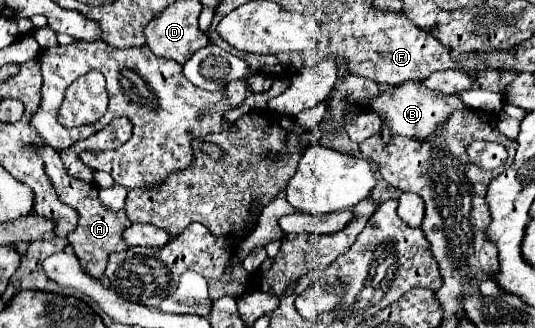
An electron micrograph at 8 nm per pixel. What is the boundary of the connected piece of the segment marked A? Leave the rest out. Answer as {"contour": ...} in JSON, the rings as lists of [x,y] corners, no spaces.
{"contour":[[[39,147],[37,153],[45,161],[45,173],[47,173],[49,181],[53,183],[53,187],[57,189],[59,199],[79,213],[79,223],[77,223],[75,231],[69,233],[69,237],[67,237],[69,245],[73,247],[77,259],[81,261],[81,267],[85,267],[85,273],[89,273],[95,279],[103,279],[109,253],[129,249],[129,245],[123,241],[123,231],[131,225],[129,217],[125,215],[123,209],[121,211],[111,211],[105,205],[101,205],[101,201],[97,197],[99,189],[93,183],[85,183],[85,181],[77,181],[77,179],[69,177],[65,167],[63,167],[63,163],[61,163],[61,157],[59,157],[59,153],[55,149]]]}

